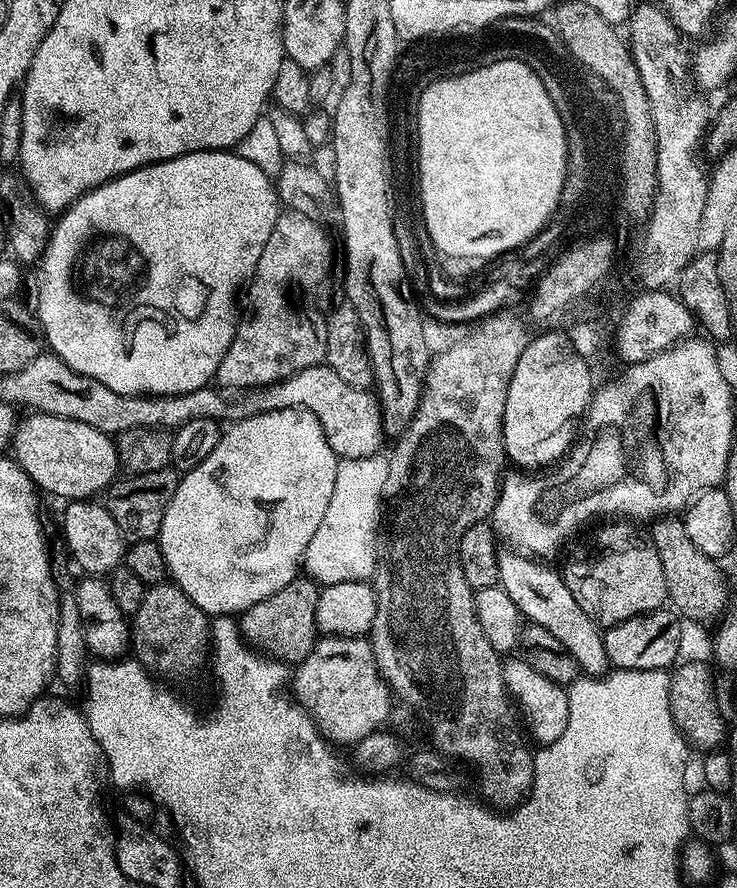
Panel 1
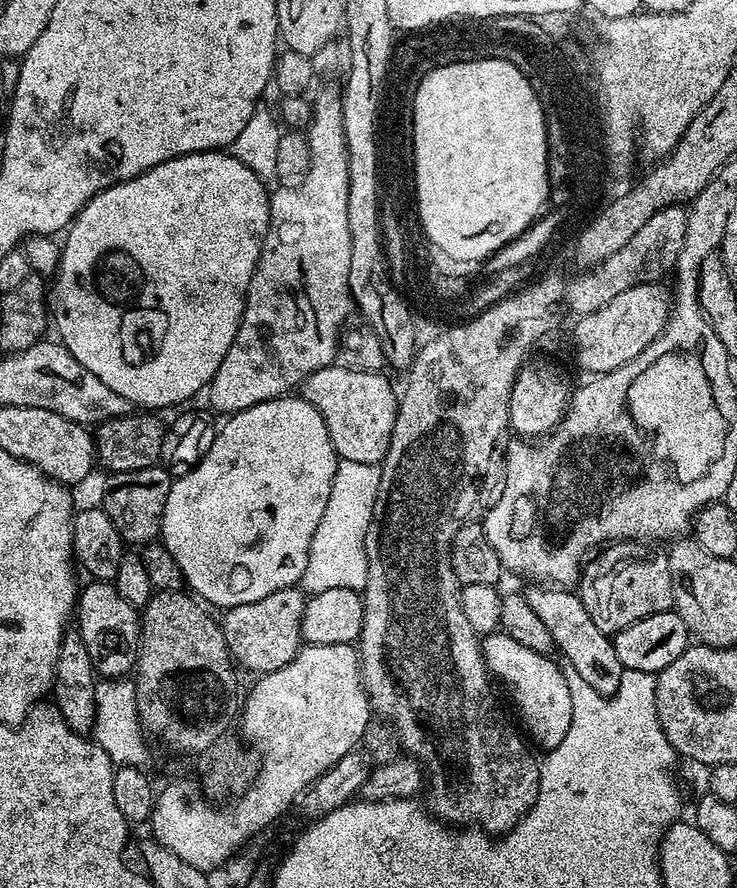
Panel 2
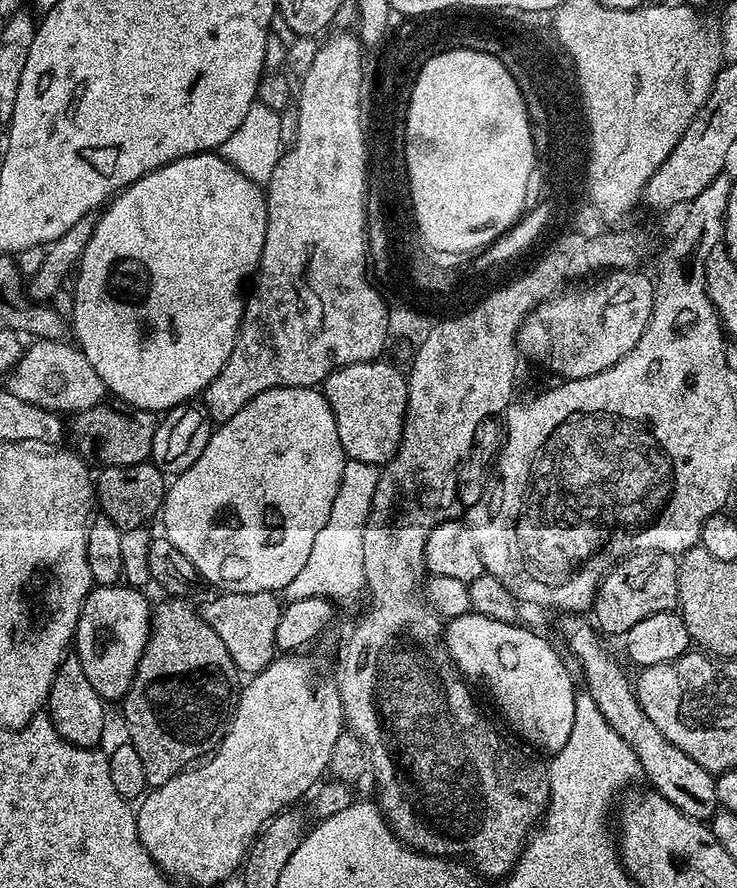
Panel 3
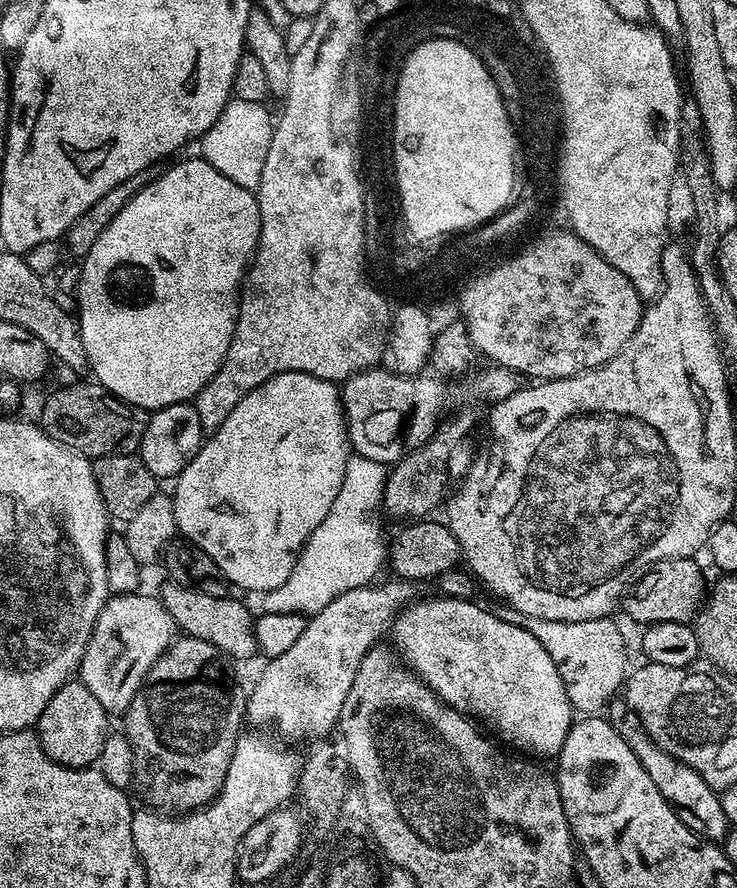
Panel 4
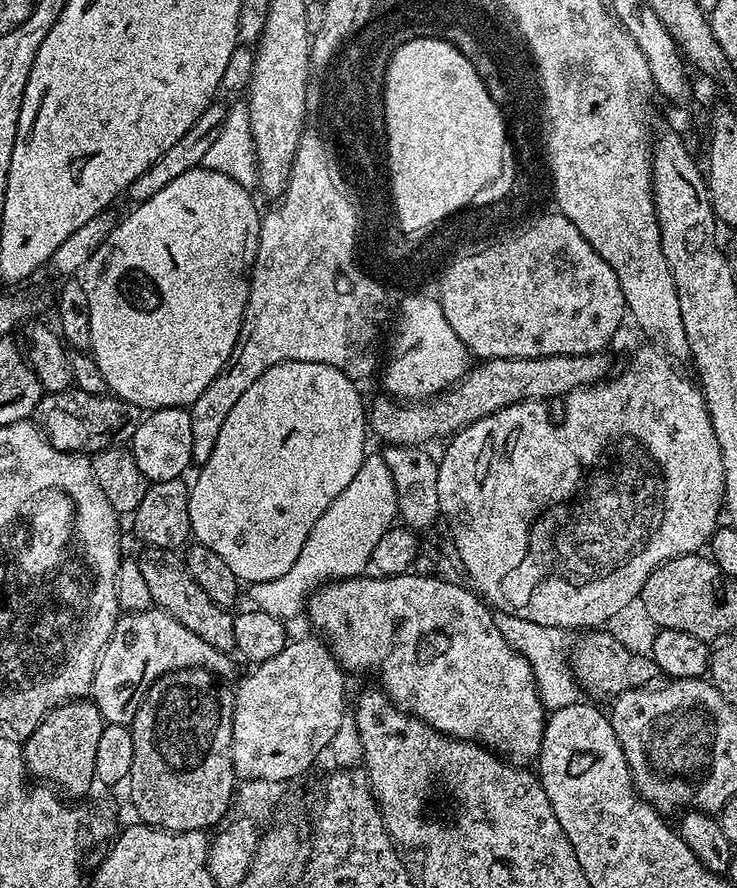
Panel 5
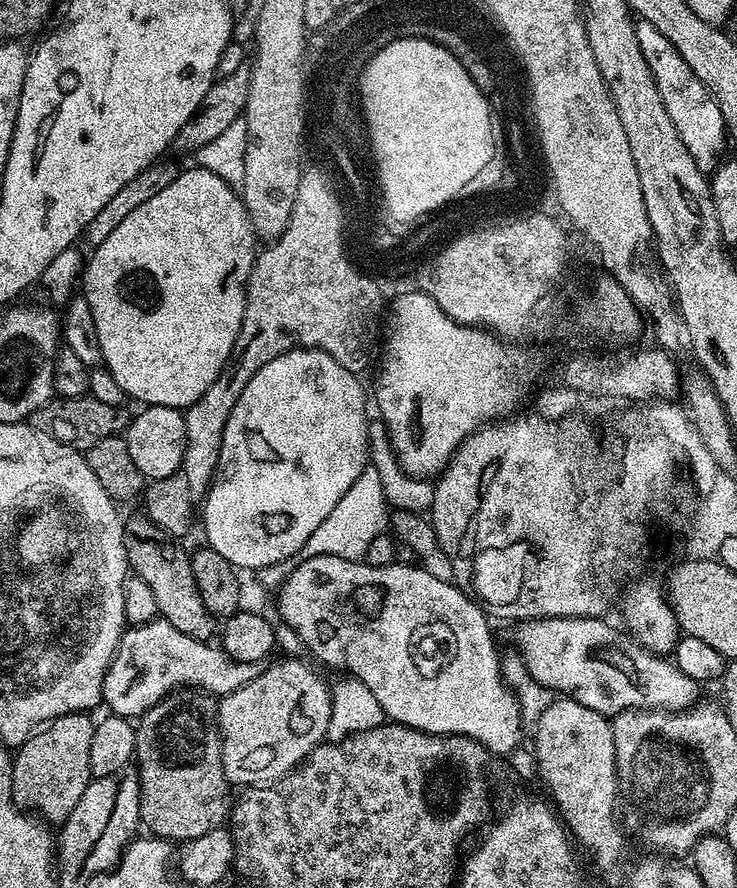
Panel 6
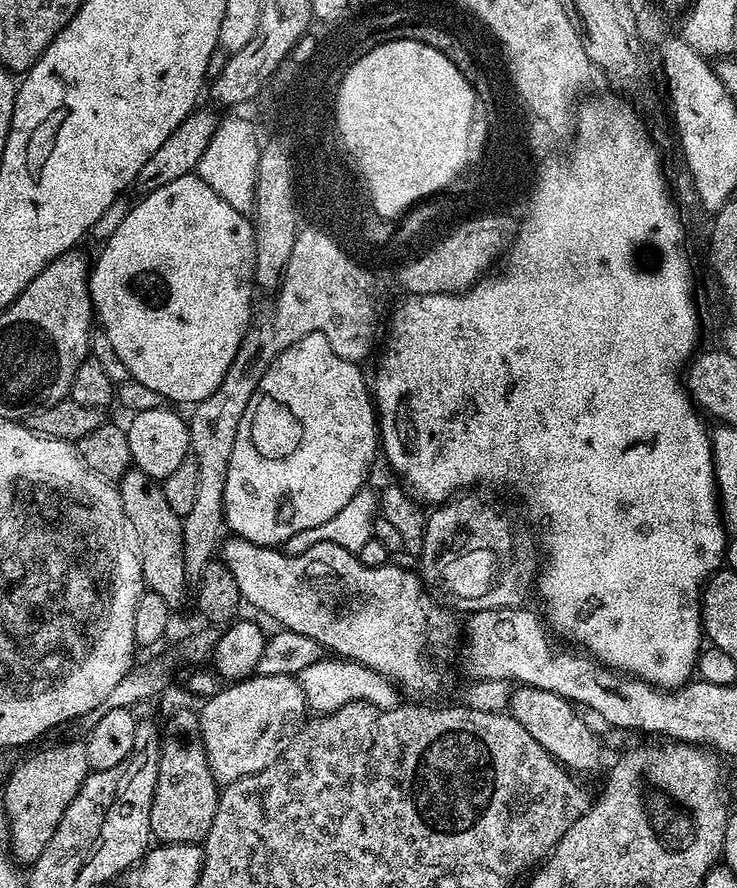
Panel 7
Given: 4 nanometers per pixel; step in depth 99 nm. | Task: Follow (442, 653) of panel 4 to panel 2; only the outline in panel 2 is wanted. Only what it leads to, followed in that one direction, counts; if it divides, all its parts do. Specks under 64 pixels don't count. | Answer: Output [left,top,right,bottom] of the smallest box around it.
[482,630,572,749]

